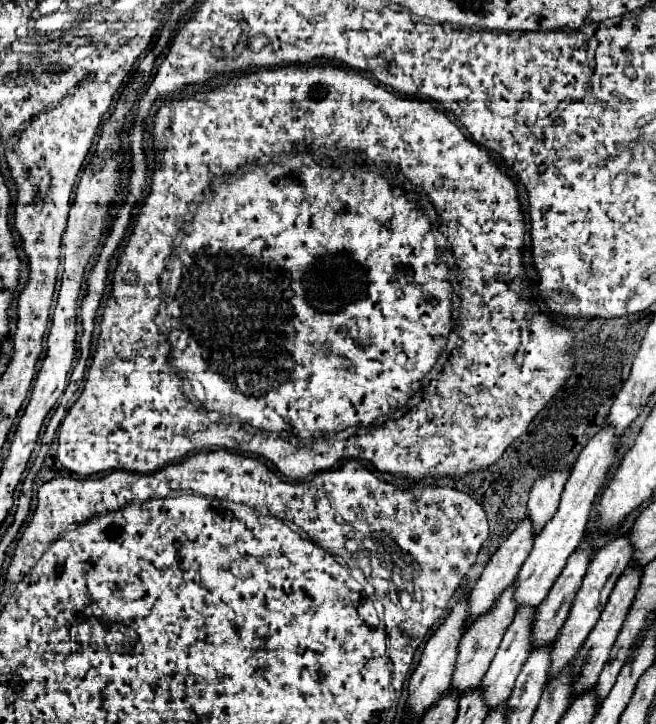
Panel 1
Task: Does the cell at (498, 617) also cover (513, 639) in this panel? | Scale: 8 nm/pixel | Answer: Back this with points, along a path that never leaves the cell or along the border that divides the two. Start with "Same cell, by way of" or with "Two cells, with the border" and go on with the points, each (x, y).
Two cells, with the border (480, 689), (484, 675), (488, 672), (492, 659), (496, 656), (496, 651), (502, 642), (504, 633), (512, 624), (515, 614), (519, 612)

